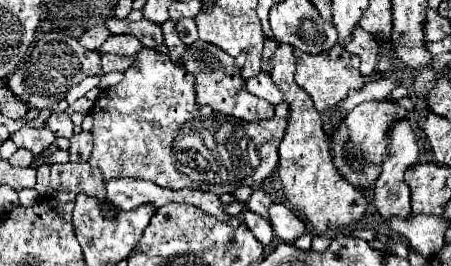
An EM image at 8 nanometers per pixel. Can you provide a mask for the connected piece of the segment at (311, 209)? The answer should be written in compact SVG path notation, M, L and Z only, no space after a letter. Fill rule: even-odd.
M279 45L271 57L271 79L283 91L285 101L289 103L289 121L279 145L279 177L287 199L309 219L309 223L319 231L327 233L337 227L349 227L365 213L367 201L361 191L347 183L337 167L333 165L329 137L323 131L321 115L317 113L313 99L305 93L295 81L295 57L293 47Z

